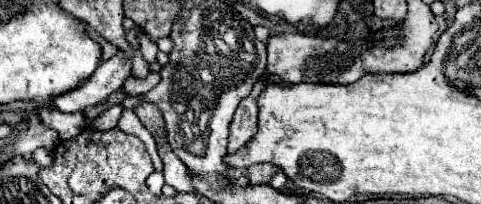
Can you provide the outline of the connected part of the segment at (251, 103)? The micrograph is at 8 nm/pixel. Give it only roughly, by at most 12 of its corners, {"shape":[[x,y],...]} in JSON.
{"shape":[[275,74],[259,78],[229,126],[229,154],[257,134],[257,98]]}

